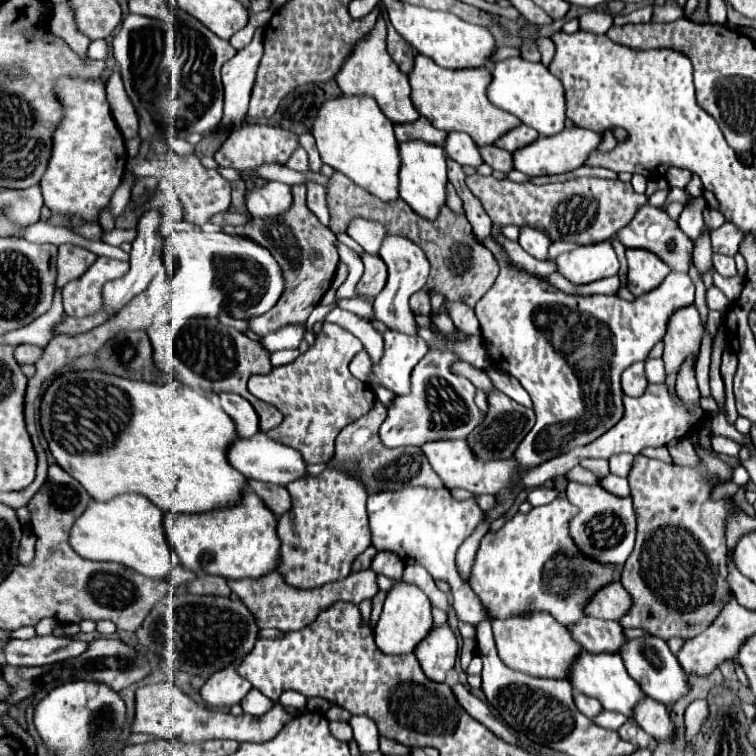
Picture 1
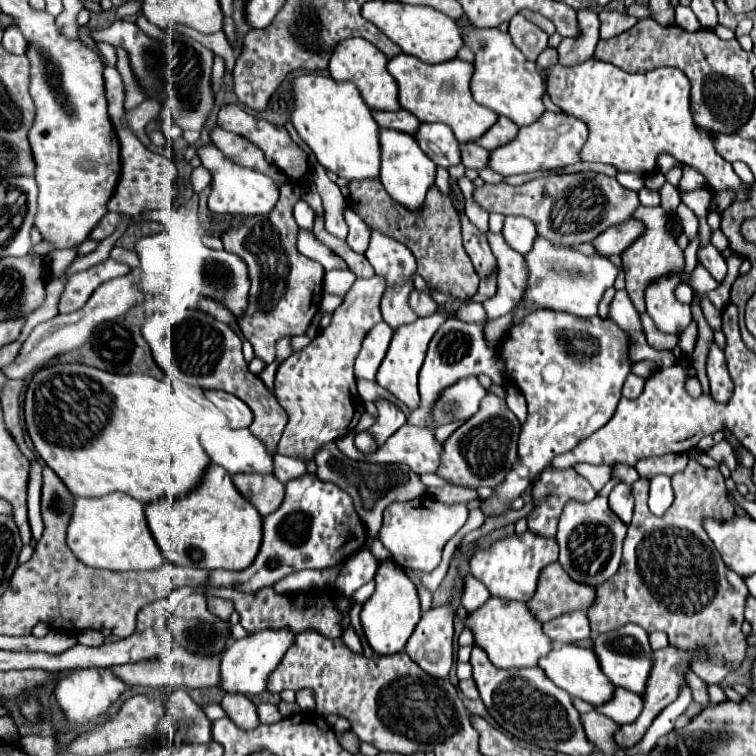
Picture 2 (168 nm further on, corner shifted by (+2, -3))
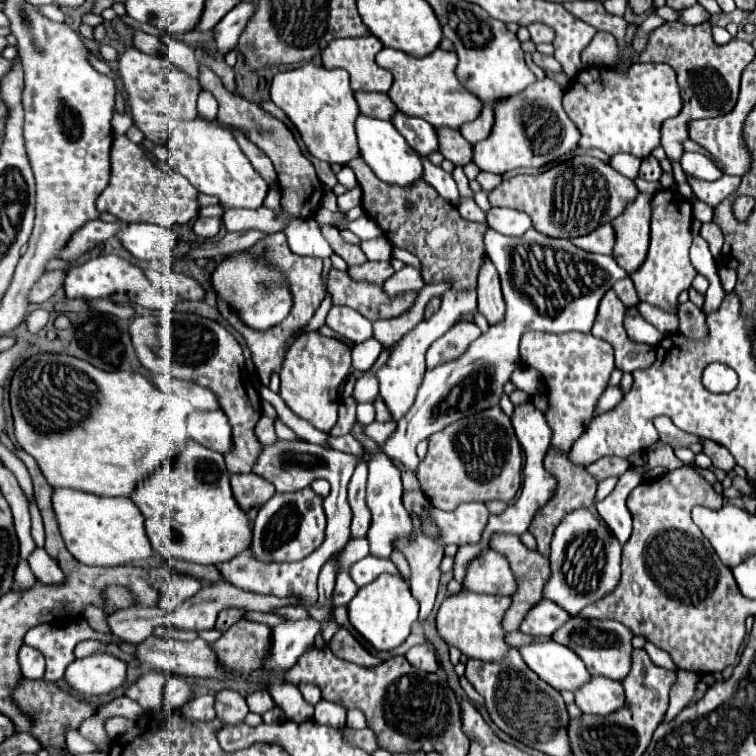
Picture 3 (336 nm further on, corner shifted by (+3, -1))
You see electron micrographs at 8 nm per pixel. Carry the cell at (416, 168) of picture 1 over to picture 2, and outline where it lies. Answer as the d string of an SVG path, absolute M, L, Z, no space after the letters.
M380 129L380 143L382 143L382 167L380 167L380 181L388 195L408 209L418 209L424 203L426 191L434 183L436 165L434 161L418 147L412 135Z

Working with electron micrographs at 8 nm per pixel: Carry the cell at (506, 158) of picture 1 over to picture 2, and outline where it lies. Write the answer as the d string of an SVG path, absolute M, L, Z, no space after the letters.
M462 143L460 149L462 149L462 165L464 167L476 169L476 171L486 167L488 157L490 157L490 153L486 149L478 147L476 143Z

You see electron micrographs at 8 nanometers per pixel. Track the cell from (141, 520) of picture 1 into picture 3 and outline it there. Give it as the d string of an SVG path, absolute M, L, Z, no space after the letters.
M55 489L53 509L69 553L85 565L119 567L145 561L153 555L143 527L143 515L129 497L99 497L83 491Z

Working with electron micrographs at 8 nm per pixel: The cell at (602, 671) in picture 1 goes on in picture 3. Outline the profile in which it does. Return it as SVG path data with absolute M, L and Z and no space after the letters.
M555 641L523 645L519 647L519 653L531 671L559 691L577 691L591 681L581 657Z

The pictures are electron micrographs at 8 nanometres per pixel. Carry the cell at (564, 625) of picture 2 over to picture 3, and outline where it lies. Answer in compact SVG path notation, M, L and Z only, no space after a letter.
M545 599L537 603L537 609L533 609L533 613L529 613L529 617L525 617L525 621L521 623L521 631L541 637L541 635L551 635L555 633L561 625L565 625L571 619L571 615L561 609L557 603Z

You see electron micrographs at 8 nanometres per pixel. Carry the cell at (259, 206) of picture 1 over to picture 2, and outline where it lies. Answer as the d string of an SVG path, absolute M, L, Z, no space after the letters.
M202 145L196 149L196 155L202 163L212 173L212 191L208 197L208 209L212 213L228 213L228 215L268 215L272 207L278 201L278 187L276 183L266 177L264 173L258 173L254 169L242 167L234 163L230 157L226 157L216 145Z

